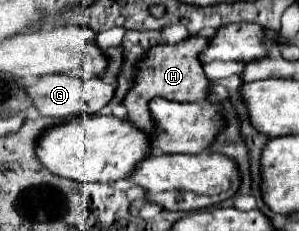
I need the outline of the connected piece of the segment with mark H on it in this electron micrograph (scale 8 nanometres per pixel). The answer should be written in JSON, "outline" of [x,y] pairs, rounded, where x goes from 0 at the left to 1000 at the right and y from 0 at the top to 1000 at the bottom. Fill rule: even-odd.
{"outline":[[[642,152],[602,186],[582,195],[522,195],[495,221],[482,264],[468,273],[468,307],[455,333],[455,368],[435,385],[435,403],[415,429],[415,455],[428,472],[428,515],[482,567],[515,558],[515,506],[495,472],[495,446],[508,420],[535,411],[562,437],[595,437],[595,446],[642,446],[642,437],[676,437],[696,429],[702,403],[702,342],[689,333],[669,264],[669,229],[696,203],[696,160],[676,152]]]}

